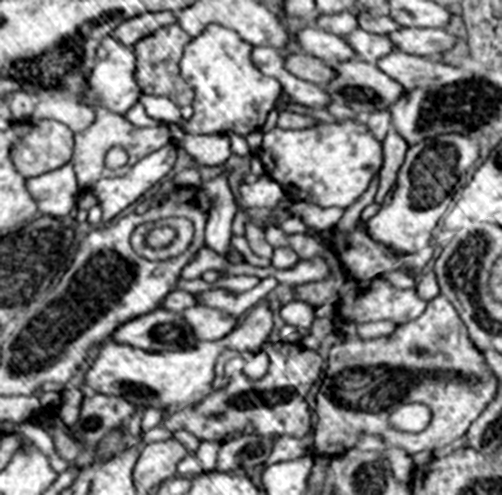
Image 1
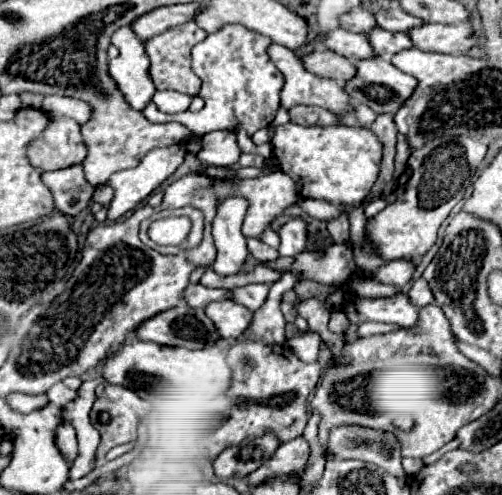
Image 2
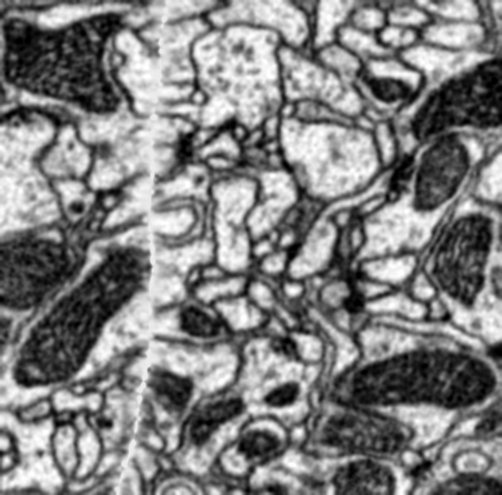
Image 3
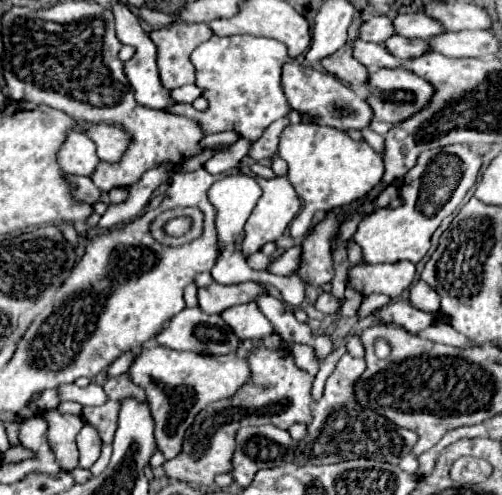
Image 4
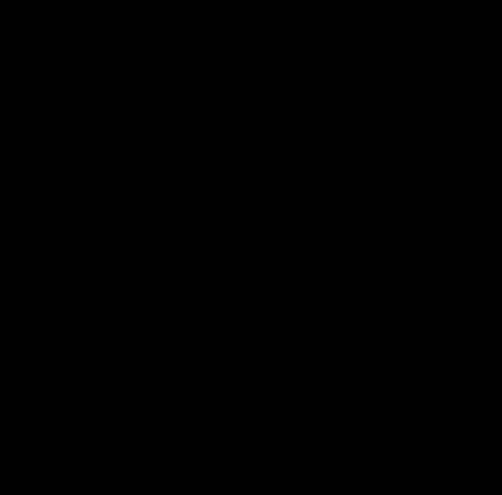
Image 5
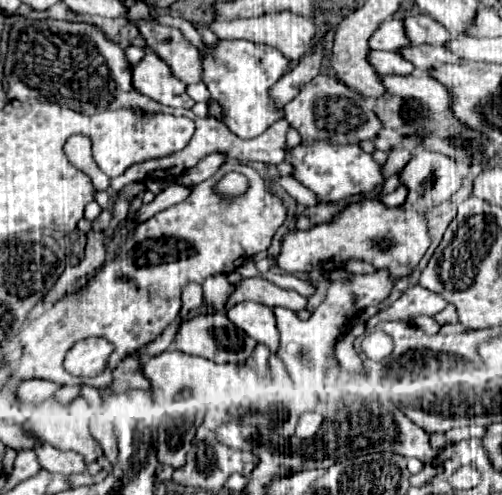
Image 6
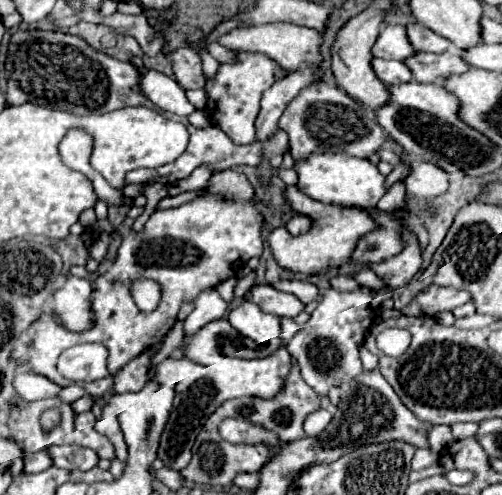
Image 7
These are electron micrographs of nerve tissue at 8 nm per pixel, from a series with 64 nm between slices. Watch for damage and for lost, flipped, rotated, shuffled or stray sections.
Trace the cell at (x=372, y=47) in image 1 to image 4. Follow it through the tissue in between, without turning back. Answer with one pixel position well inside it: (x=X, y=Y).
(x=403, y=49)

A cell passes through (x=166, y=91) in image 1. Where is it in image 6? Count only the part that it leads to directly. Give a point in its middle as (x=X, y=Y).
(x=170, y=43)

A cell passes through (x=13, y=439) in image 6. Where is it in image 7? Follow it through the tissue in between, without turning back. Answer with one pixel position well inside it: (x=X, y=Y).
(x=4, y=451)

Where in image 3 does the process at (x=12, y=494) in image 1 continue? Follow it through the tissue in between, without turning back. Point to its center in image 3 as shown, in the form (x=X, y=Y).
(x=36, y=470)

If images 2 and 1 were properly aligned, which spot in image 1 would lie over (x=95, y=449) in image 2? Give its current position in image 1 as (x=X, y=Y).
(x=86, y=455)

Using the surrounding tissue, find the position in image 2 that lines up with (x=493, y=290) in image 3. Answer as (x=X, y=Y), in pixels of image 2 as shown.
(x=492, y=297)

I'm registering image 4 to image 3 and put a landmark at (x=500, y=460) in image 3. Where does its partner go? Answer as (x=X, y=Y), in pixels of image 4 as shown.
(x=499, y=467)

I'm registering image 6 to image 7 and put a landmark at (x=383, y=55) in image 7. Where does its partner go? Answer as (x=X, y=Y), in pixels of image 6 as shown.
(x=388, y=50)

